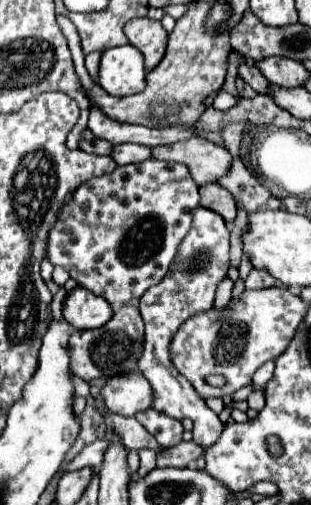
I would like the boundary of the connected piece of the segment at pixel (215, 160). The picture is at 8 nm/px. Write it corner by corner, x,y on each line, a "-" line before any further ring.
189,138
189,142
175,142
173,146
153,148
153,158
171,160
189,166
197,186
219,182
231,168
231,154
205,138

